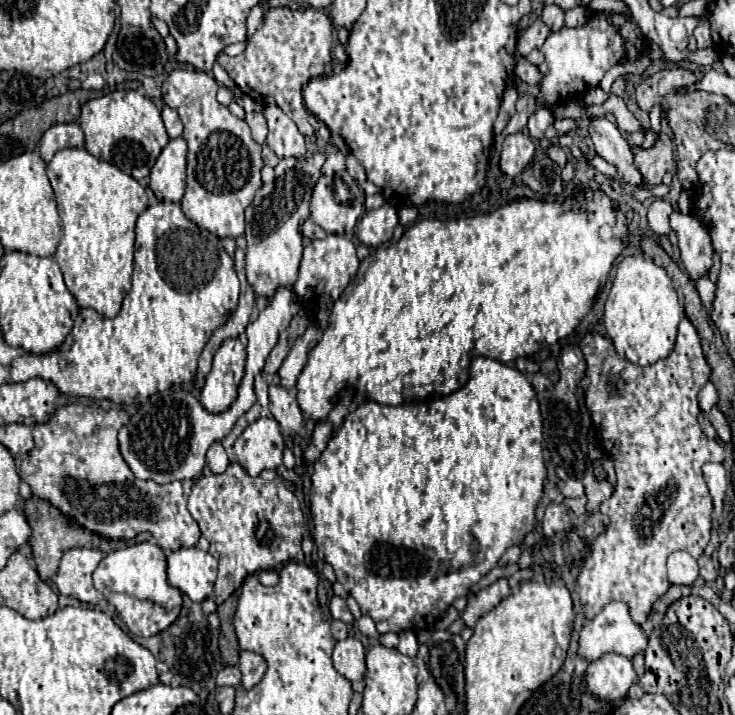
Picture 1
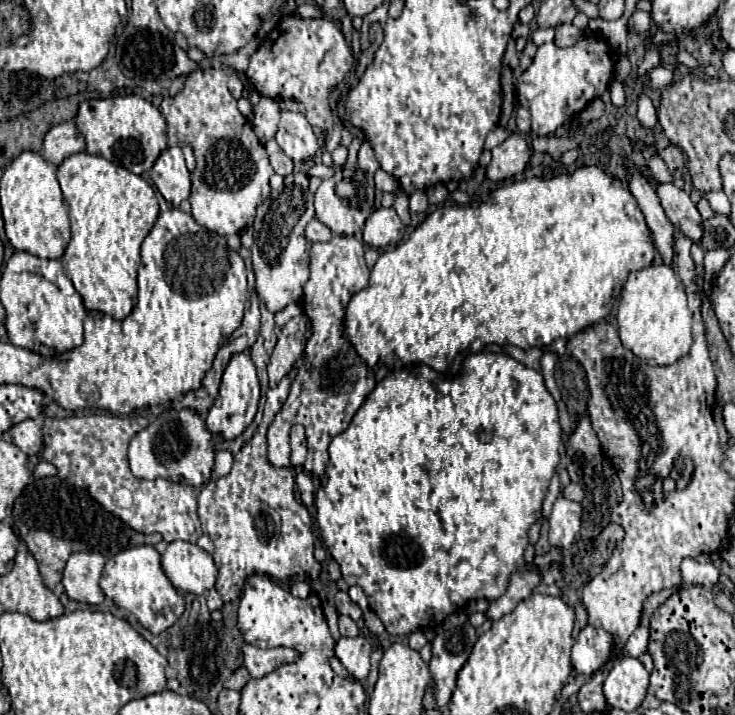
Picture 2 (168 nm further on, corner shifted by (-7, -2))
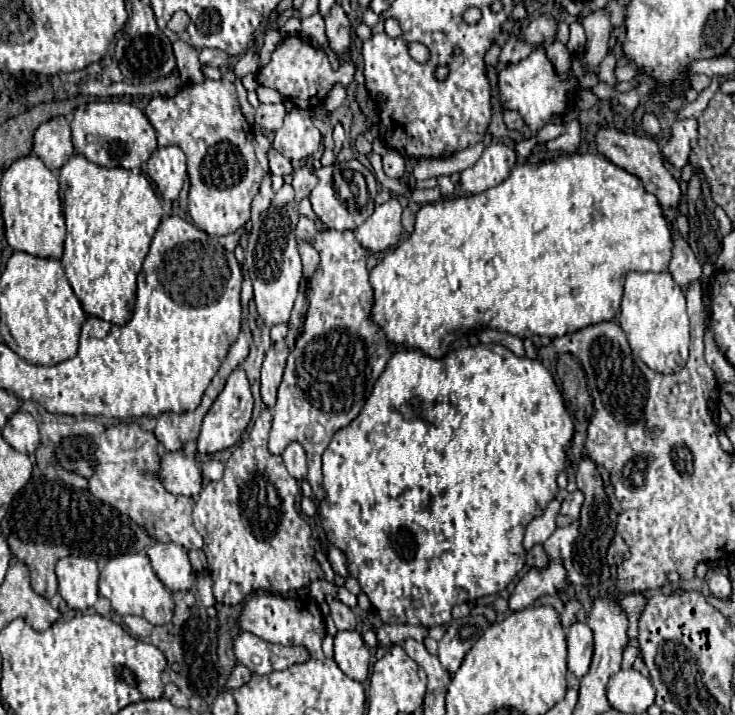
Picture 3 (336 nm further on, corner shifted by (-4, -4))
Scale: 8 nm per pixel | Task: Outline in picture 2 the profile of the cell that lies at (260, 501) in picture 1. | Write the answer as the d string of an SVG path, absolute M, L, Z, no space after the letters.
M301 361L295 363L291 375L287 375L275 389L267 391L263 421L251 441L233 455L235 461L231 473L211 479L199 495L199 523L203 533L215 543L213 561L219 571L215 589L223 601L239 599L245 579L253 573L269 575L275 581L285 581L297 575L319 579L321 573L321 563L314 557L313 520L305 505L295 499L293 469L273 467L267 461L267 427L277 411L281 411L289 395L293 373L299 365Z

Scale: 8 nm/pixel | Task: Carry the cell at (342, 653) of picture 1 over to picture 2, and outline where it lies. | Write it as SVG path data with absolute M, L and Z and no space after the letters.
M341 637L335 645L335 655L343 663L343 667L359 681L369 675L369 655L371 645L365 637Z

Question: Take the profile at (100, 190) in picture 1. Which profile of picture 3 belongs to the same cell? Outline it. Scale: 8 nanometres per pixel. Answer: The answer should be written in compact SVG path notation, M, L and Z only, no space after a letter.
M84 155L70 157L60 169L64 191L66 239L62 267L88 315L124 325L136 303L136 275L162 219L162 205L140 171L102 167Z

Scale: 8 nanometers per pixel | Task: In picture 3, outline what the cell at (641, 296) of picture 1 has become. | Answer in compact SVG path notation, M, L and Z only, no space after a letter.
M668 271L662 273L628 273L620 309L620 327L628 337L630 349L650 369L658 373L676 373L689 357L690 325L686 315L684 291Z

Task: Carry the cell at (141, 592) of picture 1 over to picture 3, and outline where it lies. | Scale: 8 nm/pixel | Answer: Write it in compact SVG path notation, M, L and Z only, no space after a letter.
M128 553L110 559L100 573L100 595L110 599L112 609L118 615L138 615L154 627L166 625L174 613L172 593L162 585L162 581L152 571L148 555L142 553Z

